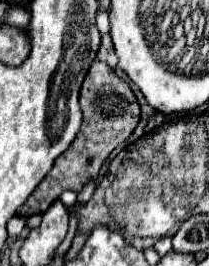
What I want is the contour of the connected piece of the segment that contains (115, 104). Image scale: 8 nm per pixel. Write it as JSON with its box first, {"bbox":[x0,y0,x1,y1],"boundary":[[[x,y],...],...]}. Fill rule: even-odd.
{"bbox":[18,61,140,217],"boundary":[[[94,61],[94,65],[90,67],[80,89],[80,109],[84,119],[76,139],[72,141],[68,151],[56,159],[52,171],[40,181],[38,189],[28,197],[22,209],[18,209],[20,217],[44,213],[60,197],[62,191],[70,189],[78,193],[88,181],[98,181],[100,167],[104,165],[108,155],[134,133],[140,121],[140,105],[130,85],[124,79],[120,79],[116,71],[110,69],[110,65],[104,61]]]}

